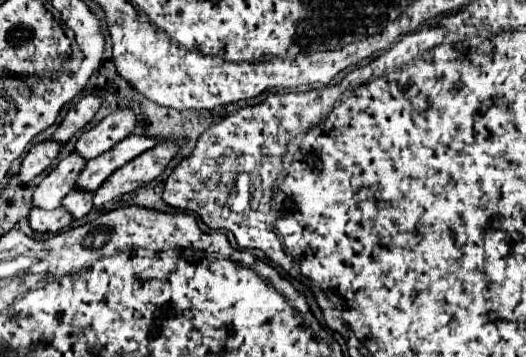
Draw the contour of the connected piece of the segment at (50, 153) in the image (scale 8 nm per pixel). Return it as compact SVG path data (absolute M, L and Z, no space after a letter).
M52 139L36 143L28 155L24 157L22 169L20 169L20 181L26 185L30 183L34 177L38 177L44 169L48 169L52 165L52 161L60 155L60 147L58 143L54 143Z

